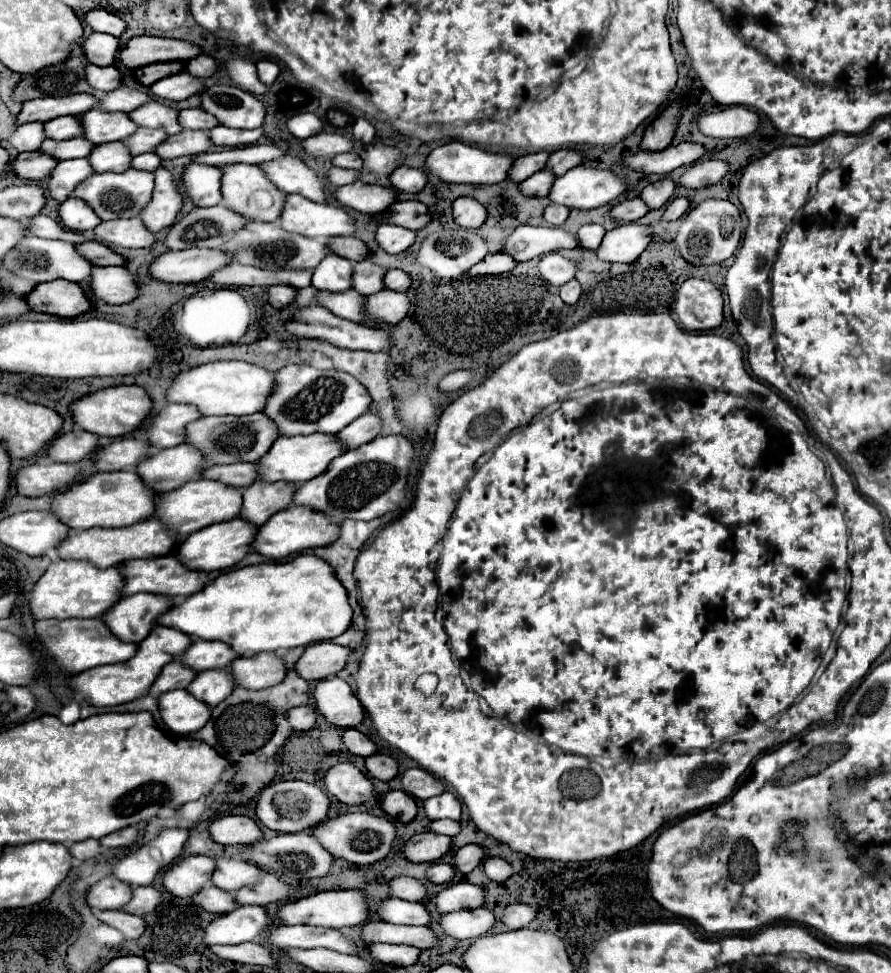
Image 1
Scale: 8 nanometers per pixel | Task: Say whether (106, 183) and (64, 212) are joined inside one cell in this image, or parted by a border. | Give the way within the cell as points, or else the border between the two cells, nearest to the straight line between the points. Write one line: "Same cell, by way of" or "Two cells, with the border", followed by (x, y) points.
Two cells, with the border (70, 197), (84, 200), (101, 218), (101, 221)

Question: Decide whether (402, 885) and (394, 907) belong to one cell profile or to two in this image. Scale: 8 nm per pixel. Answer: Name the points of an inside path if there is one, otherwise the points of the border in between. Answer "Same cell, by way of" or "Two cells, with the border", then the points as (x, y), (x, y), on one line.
Two cells, with the border (390, 897), (401, 898), (402, 900), (409, 900), (410, 902), (423, 903)

